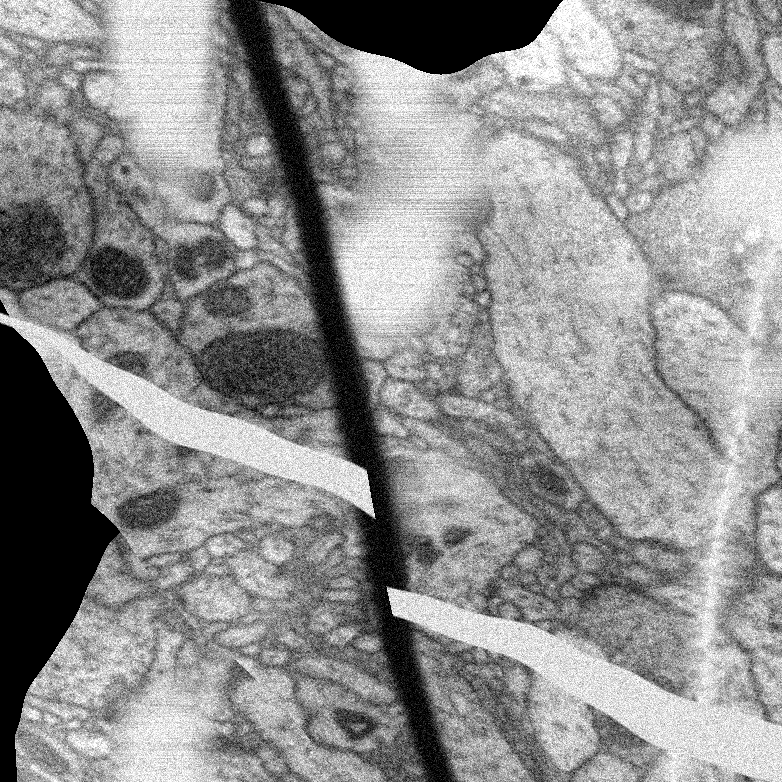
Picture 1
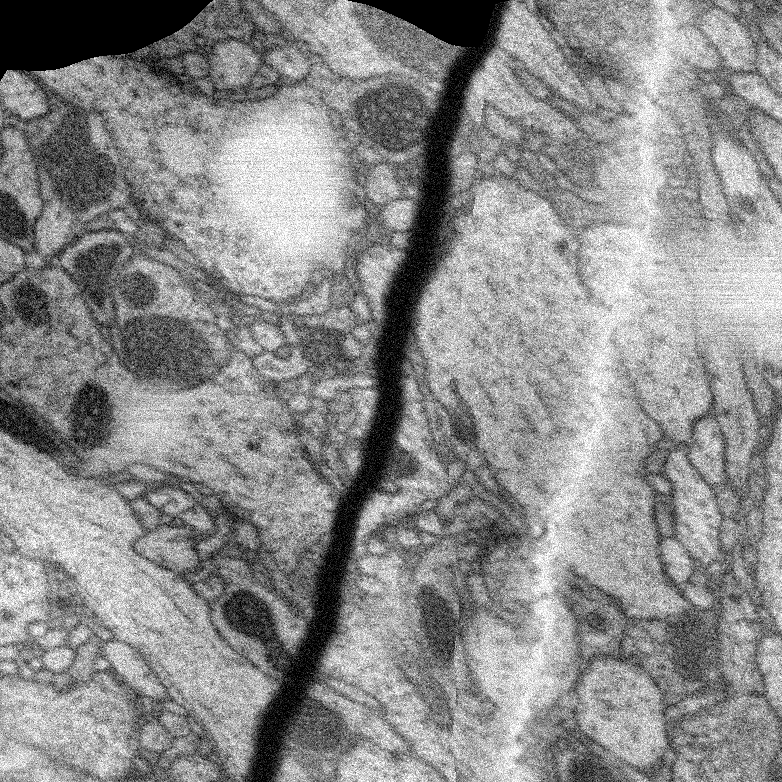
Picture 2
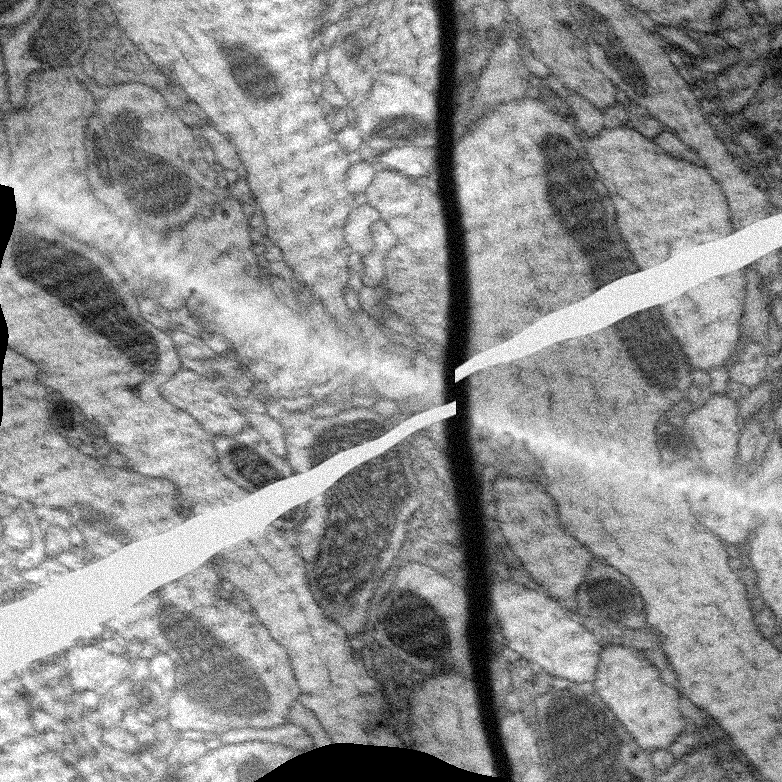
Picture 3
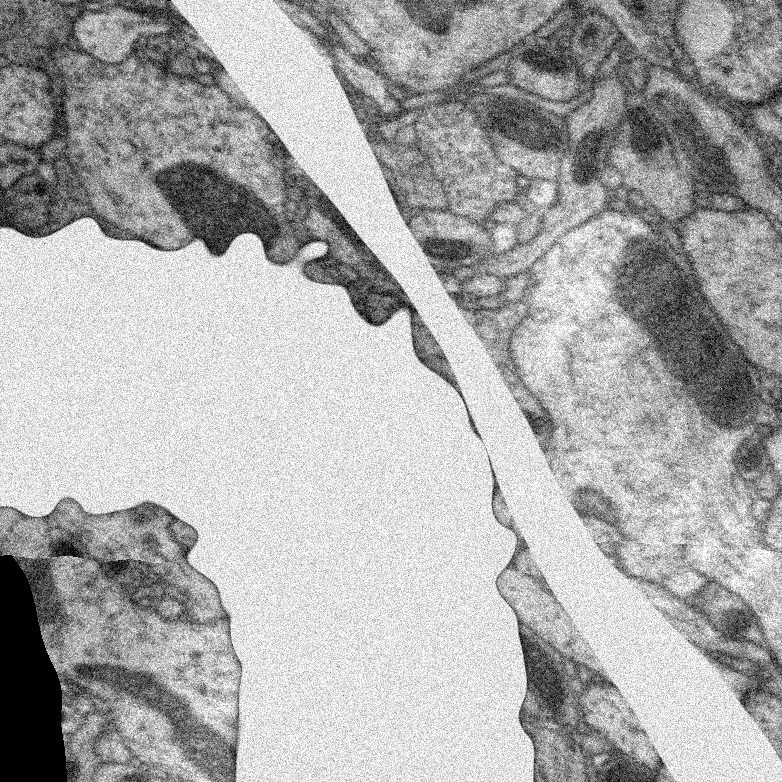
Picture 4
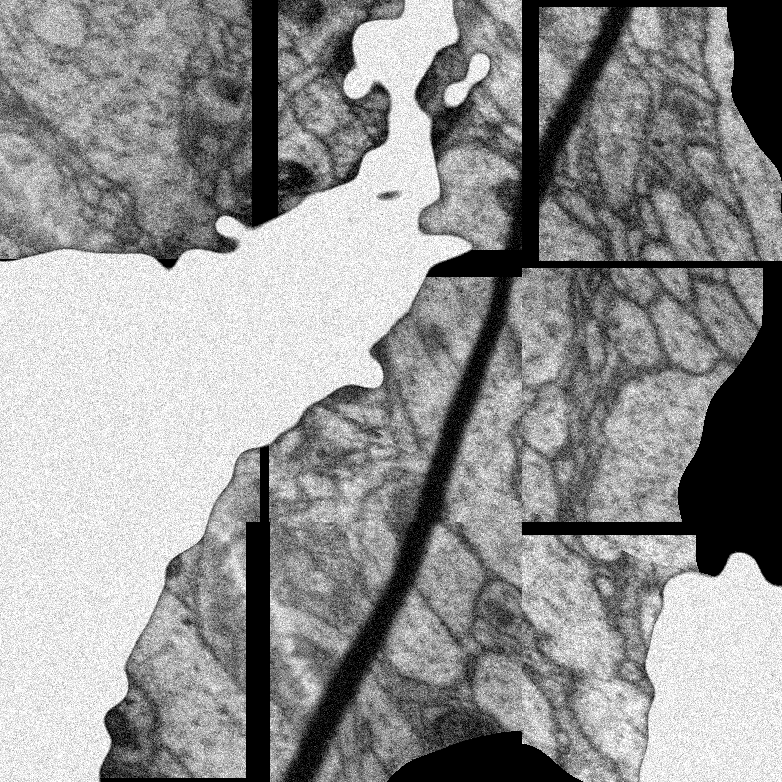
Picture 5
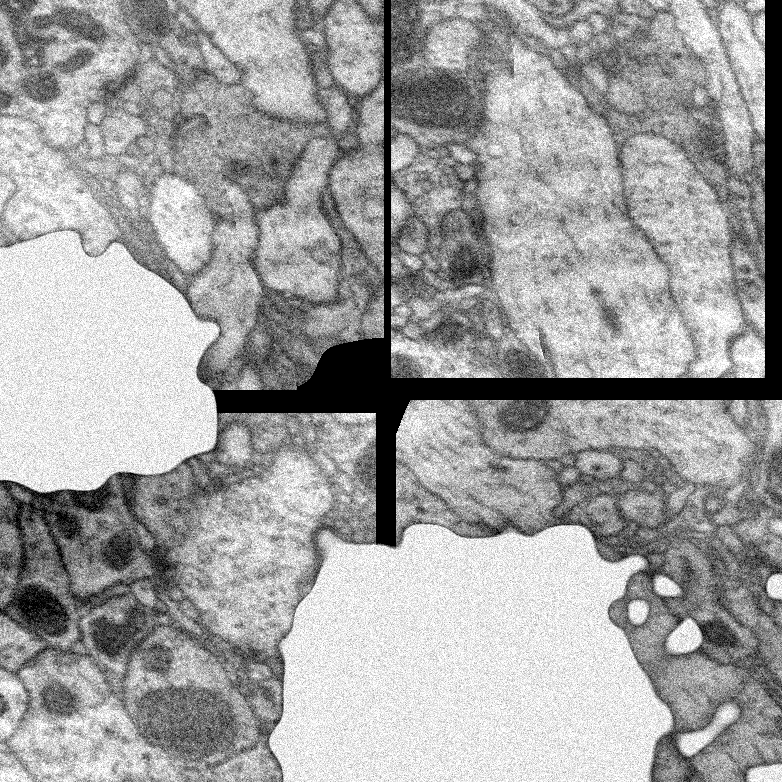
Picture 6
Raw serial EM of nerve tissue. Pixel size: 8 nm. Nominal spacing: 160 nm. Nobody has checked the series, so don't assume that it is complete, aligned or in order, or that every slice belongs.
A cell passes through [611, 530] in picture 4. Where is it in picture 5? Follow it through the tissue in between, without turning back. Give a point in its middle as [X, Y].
[440, 562]

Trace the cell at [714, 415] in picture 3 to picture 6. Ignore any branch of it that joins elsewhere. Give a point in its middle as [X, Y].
[751, 358]

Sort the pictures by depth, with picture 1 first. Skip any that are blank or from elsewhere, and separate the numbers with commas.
1, 6, 2, 5, 3, 4

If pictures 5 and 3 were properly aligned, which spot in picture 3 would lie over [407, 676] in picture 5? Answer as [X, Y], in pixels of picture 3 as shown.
[537, 672]

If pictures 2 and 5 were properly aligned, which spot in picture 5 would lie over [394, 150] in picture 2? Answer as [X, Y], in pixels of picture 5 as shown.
[304, 30]

